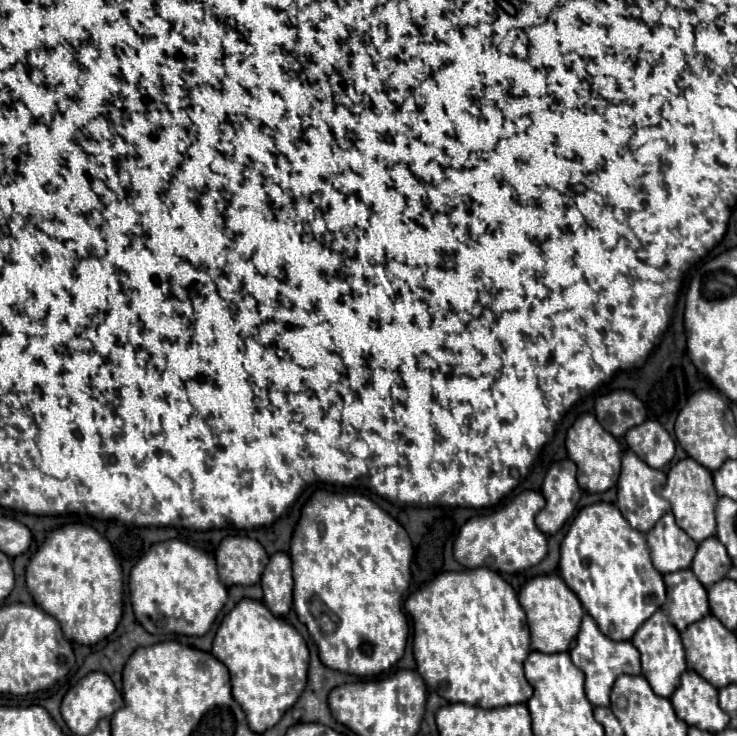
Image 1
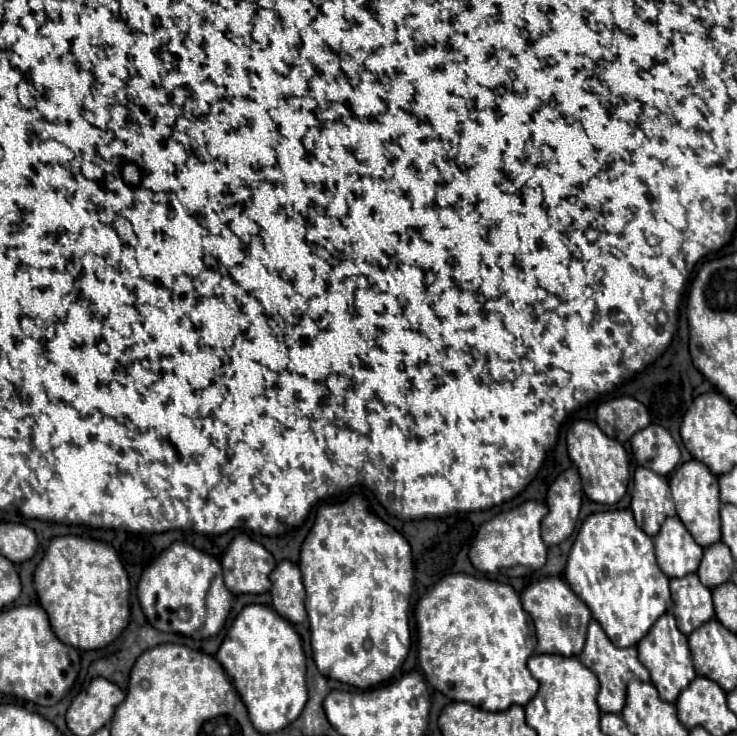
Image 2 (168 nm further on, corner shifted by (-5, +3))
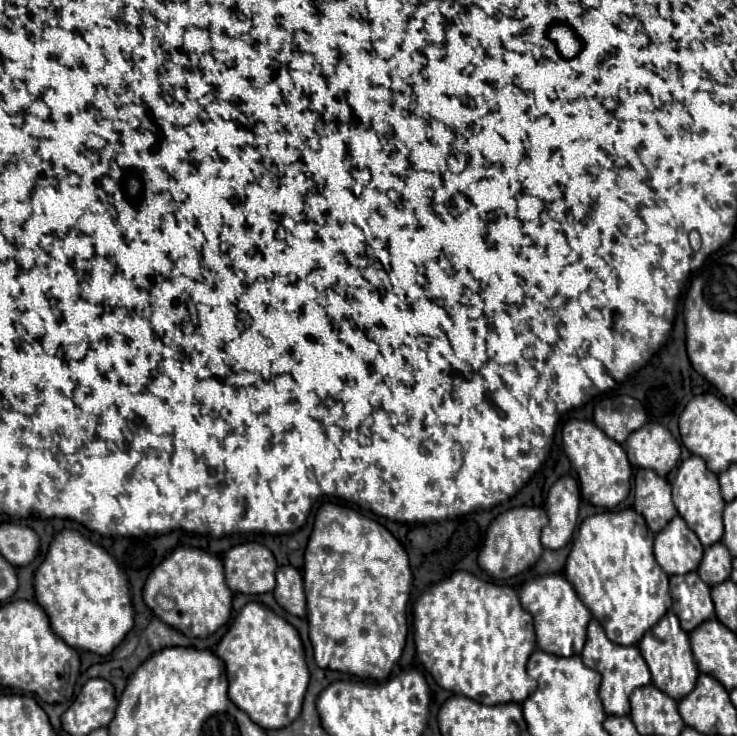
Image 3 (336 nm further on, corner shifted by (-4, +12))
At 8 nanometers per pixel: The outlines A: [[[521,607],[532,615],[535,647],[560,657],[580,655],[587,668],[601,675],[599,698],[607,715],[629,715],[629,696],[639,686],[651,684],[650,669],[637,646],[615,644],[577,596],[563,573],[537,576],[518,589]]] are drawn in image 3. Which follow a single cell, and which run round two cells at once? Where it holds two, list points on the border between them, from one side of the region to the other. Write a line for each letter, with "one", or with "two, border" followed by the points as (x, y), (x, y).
A: two, border (592, 616), (586, 626), (583, 648), (578, 654)

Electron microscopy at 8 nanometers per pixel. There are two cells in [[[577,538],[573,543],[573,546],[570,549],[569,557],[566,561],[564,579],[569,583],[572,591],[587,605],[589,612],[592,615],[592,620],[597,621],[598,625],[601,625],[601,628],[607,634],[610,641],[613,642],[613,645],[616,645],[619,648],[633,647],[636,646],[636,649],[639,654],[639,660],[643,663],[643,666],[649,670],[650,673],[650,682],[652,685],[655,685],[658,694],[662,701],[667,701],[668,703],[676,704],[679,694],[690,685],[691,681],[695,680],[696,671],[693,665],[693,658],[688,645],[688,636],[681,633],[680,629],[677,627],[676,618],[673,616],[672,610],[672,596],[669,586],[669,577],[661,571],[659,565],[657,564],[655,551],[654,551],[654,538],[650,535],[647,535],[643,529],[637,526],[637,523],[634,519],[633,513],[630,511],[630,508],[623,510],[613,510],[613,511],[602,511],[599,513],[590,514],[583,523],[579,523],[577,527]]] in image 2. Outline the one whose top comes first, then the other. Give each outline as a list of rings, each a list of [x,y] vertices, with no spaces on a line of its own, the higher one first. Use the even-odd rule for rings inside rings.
[[[630,508],[623,510],[613,510],[613,511],[602,511],[599,513],[590,514],[583,523],[579,523],[577,527],[577,538],[573,543],[573,546],[570,549],[569,557],[566,561],[564,579],[569,583],[572,591],[587,605],[589,612],[592,615],[592,620],[597,621],[598,625],[601,625],[601,628],[607,634],[610,641],[613,642],[613,645],[616,645],[619,648],[633,647],[637,646],[639,641],[649,633],[649,630],[652,629],[653,624],[655,624],[663,614],[668,613],[672,610],[672,596],[669,586],[669,577],[661,571],[659,565],[657,564],[655,551],[654,551],[654,538],[650,535],[647,535],[643,529],[637,526],[637,523],[634,519],[633,513],[630,511]]]
[[[673,612],[663,614],[649,633],[639,641],[636,649],[639,660],[649,670],[650,682],[655,685],[662,701],[676,704],[679,694],[695,680],[696,671],[688,645],[688,636],[677,627]]]

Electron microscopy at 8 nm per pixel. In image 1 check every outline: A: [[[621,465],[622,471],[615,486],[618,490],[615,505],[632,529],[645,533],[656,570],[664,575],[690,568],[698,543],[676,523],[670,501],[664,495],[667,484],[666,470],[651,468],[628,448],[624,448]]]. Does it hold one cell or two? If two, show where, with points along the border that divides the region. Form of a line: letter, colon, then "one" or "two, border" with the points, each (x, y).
A: two, border (670, 511), (666, 511), (645, 533)

